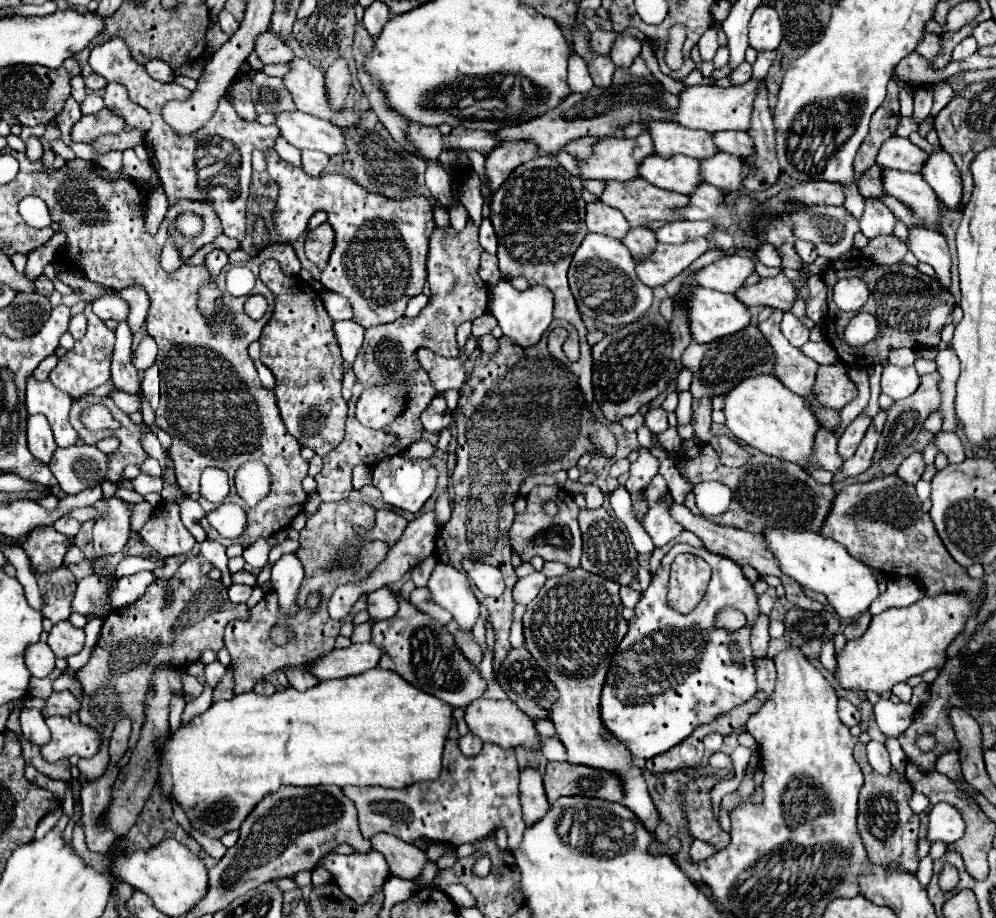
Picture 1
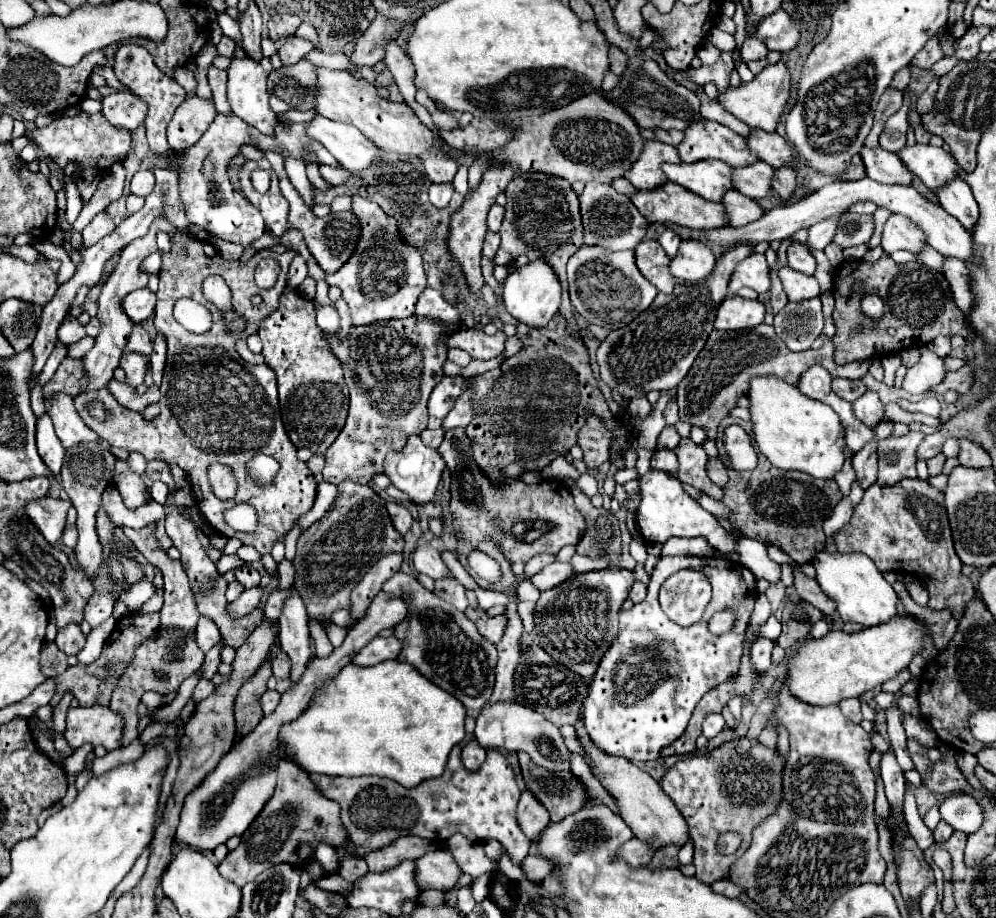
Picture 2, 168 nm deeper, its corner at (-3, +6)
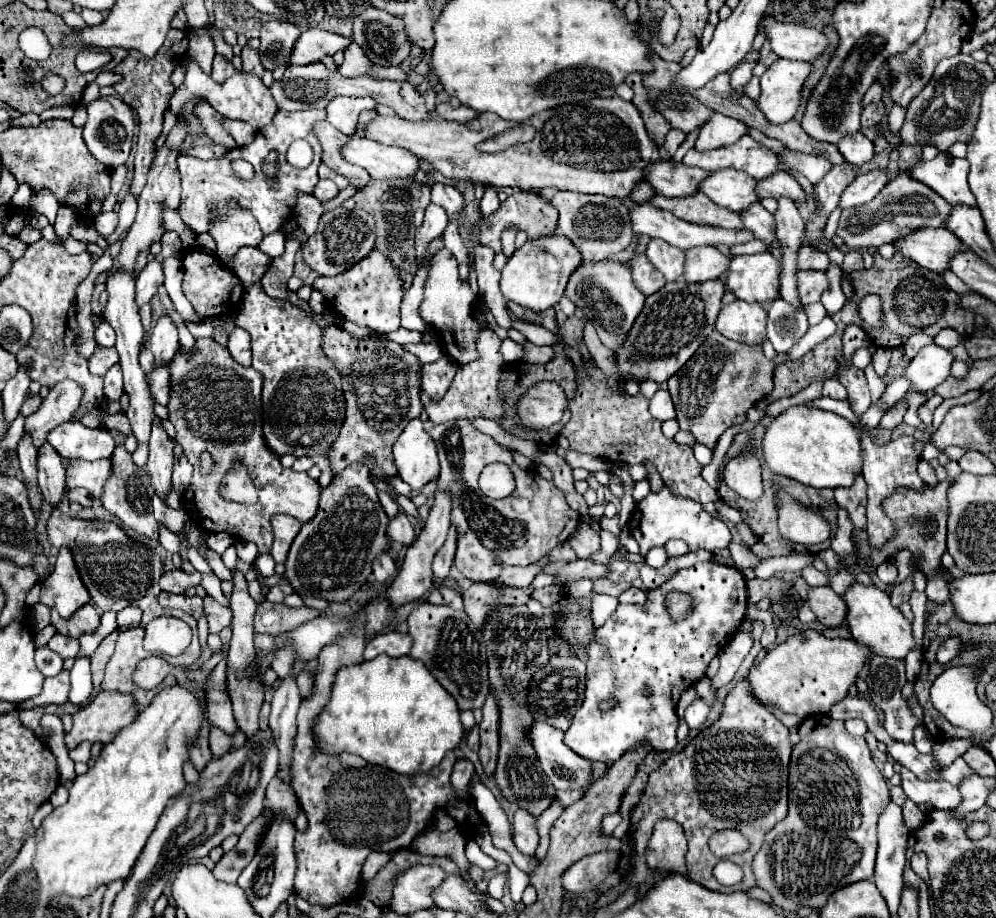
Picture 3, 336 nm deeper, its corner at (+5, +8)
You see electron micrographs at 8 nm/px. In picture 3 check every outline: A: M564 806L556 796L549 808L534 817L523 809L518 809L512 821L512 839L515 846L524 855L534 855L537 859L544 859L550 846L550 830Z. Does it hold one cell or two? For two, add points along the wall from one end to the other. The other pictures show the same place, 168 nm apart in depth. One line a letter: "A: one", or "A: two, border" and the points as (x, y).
A: two, border (537, 817), (536, 830), (539, 841), (533, 852), (534, 854)

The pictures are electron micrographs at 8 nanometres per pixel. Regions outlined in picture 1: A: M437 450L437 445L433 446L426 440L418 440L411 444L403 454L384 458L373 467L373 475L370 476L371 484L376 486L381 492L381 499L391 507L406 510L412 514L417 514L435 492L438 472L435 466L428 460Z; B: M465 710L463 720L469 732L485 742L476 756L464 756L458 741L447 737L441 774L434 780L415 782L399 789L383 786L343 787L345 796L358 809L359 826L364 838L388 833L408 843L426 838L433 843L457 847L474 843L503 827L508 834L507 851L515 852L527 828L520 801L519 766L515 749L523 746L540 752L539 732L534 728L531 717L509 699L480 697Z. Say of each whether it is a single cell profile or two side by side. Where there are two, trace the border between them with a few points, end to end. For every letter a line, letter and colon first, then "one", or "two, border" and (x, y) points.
A: two, border (402, 454), (410, 458), (427, 459)
B: two, border (485, 743), (493, 742), (504, 748), (511, 746), (515, 748)

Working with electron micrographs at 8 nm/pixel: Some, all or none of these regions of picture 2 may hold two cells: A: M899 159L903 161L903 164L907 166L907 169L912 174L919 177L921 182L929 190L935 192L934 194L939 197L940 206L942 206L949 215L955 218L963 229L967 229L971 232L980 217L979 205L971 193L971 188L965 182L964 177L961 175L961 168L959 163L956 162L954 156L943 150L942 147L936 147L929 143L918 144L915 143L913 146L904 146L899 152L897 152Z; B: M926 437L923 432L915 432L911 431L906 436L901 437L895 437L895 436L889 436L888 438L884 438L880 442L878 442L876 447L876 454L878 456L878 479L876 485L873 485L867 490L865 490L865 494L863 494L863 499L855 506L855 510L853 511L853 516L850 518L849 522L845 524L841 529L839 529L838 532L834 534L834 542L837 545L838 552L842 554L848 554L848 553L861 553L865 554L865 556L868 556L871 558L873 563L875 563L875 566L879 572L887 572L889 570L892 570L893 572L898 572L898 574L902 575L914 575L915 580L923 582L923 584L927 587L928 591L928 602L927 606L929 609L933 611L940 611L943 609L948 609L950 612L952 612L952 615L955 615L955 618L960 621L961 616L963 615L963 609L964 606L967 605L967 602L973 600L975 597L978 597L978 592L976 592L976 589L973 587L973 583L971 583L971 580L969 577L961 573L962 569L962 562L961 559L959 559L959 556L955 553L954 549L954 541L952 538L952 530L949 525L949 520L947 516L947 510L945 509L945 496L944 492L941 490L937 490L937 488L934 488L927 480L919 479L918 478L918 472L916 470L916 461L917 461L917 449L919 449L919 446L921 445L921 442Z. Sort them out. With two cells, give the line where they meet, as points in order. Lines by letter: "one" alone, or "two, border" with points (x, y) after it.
A: two, border (962, 176), (955, 177), (934, 191)
B: two, border (917, 478), (904, 477), (893, 485), (876, 485)

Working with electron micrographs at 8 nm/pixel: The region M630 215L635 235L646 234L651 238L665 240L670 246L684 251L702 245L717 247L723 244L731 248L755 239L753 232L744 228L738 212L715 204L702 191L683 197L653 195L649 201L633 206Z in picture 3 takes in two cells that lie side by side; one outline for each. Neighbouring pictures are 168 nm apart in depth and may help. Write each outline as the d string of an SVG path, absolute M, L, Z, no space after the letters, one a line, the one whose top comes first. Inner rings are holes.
M702 191L683 197L653 195L648 203L659 209L668 210L680 220L692 222L692 224L710 225L710 227L725 229L744 228L738 212L715 204Z
M643 201L643 203L636 204L630 209L631 221L635 235L646 234L651 238L665 240L670 246L682 248L684 251L694 248L695 246L714 246L723 244L731 248L740 244L745 244L749 240L755 239L755 235L747 228L742 229L725 229L720 227L710 227L710 225L692 224L692 222L685 222L674 216L668 210L659 209L654 205Z

